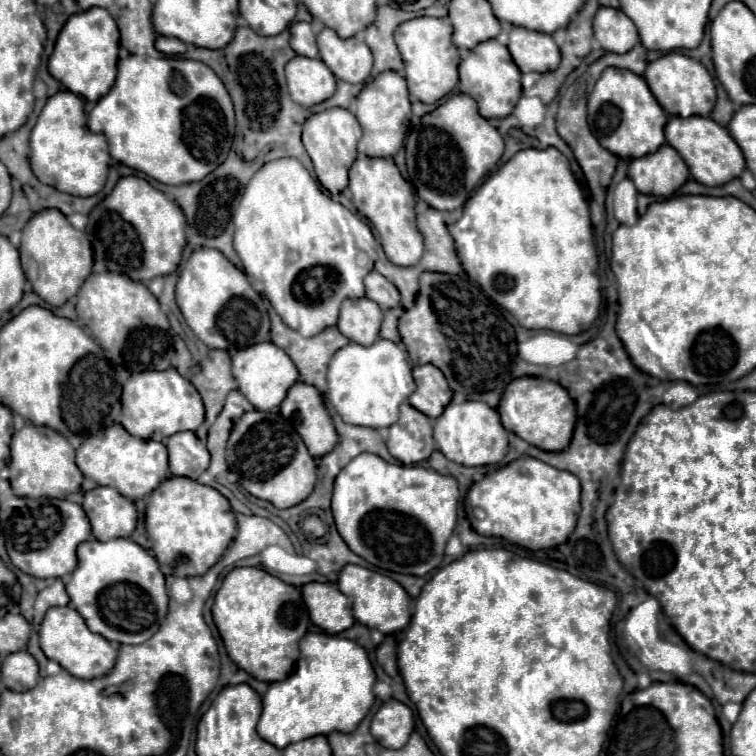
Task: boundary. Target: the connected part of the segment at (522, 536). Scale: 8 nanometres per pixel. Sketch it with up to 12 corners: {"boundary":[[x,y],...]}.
{"boundary":[[533,457],[487,473],[465,512],[481,535],[565,543],[581,485]]}

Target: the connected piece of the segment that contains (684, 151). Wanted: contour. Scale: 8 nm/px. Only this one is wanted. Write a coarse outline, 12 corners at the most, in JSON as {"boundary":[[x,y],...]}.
{"boundary":[[671,117],[667,143],[707,187],[741,177],[745,159],[709,117]]}

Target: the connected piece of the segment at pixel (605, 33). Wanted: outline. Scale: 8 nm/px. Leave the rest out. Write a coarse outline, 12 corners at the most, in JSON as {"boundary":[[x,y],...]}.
{"boundary":[[599,7],[593,31],[609,53],[639,43],[635,23],[613,7]]}

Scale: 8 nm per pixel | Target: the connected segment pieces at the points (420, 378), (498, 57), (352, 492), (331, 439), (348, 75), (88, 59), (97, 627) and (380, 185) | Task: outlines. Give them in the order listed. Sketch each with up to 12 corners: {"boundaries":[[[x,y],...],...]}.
{"boundaries":[[[435,365],[413,369],[409,403],[431,419],[453,395]],[[497,39],[459,65],[459,91],[485,119],[507,117],[521,71]],[[361,453],[331,511],[353,553],[423,577],[457,519],[453,477]],[[297,381],[281,403],[313,457],[339,441],[321,393]],[[333,29],[317,35],[319,57],[347,83],[363,83],[373,67],[369,47]],[[107,9],[67,19],[49,73],[95,103],[115,83],[119,29]],[[89,539],[67,579],[93,633],[143,643],[168,610],[159,563]],[[357,157],[355,209],[387,259],[415,265],[423,237],[415,195],[393,159]]]}

